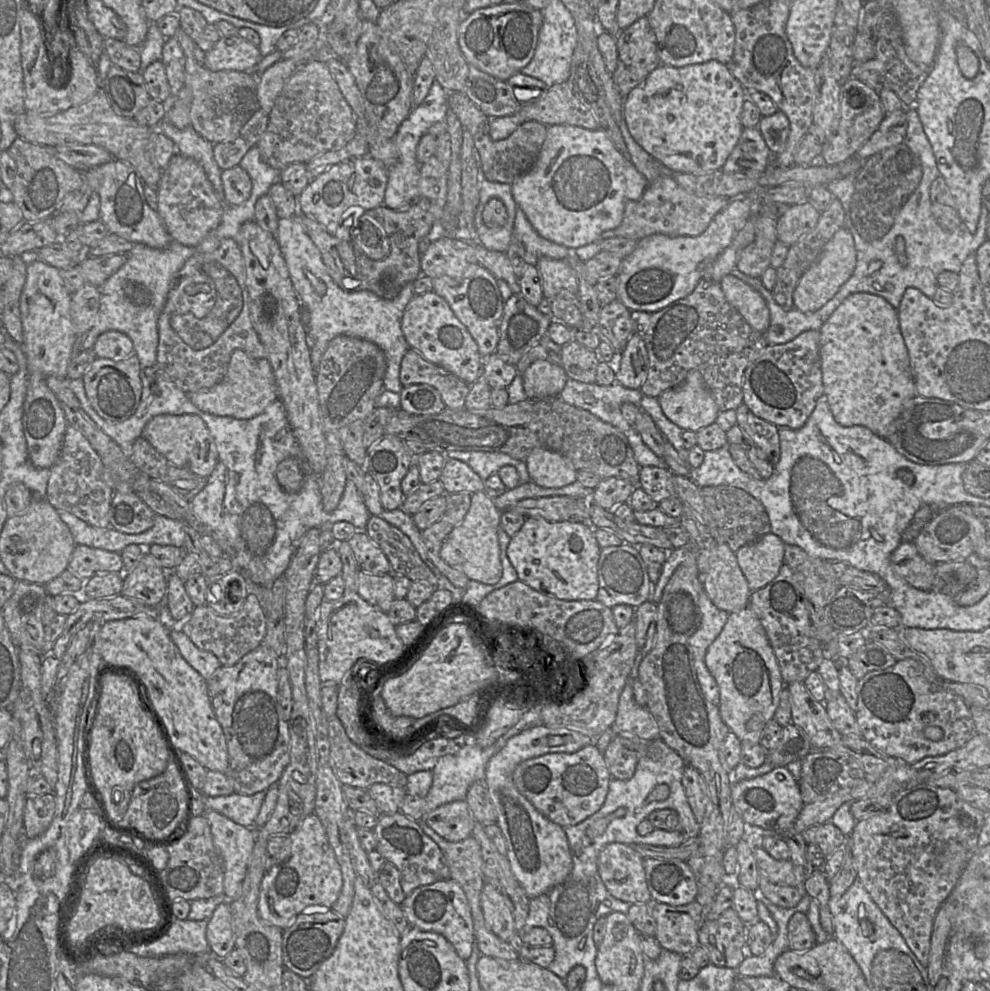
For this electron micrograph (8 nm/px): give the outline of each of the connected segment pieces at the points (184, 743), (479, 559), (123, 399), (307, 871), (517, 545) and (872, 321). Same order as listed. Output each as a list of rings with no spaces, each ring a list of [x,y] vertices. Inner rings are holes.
[[[132,617],[105,622],[99,630],[103,662],[135,671],[144,682],[150,701],[162,719],[173,744],[208,771],[226,773],[228,747],[213,710],[207,680],[183,658],[170,637],[171,629],[158,618]]]
[[[484,491],[471,494],[471,504],[464,519],[447,536],[440,550],[440,557],[450,566],[466,575],[469,580],[486,585],[496,584],[502,576],[500,548],[497,531],[501,511]]]
[[[136,354],[120,361],[96,358],[82,380],[91,406],[105,420],[122,422],[135,413],[142,395],[141,366]]]
[[[312,813],[305,817],[298,828],[289,835],[289,838],[290,854],[283,862],[272,865],[265,872],[261,882],[258,900],[258,912],[260,917],[266,923],[282,930],[291,927],[297,917],[302,913],[330,910],[337,901],[343,886],[341,868],[328,842],[325,829],[317,815]]]
[[[526,518],[524,524],[520,528],[520,530],[511,537],[511,540],[507,546],[507,557],[515,569],[518,580],[528,585],[530,588],[540,592],[544,595],[564,600],[564,601],[584,601],[584,600],[596,600],[597,592],[598,592],[598,573],[597,573],[597,565],[600,556],[601,548],[599,547],[595,537],[594,537],[594,529],[590,528],[580,522],[575,521],[562,521],[562,522],[548,522],[542,518]]]
[[[853,293],[835,309],[819,332],[823,395],[835,421],[845,427],[867,427],[886,439],[889,426],[916,396],[897,310],[880,296]]]

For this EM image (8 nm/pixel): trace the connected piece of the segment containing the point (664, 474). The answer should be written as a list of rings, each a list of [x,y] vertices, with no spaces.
[[[641,467],[638,486],[656,504],[675,496],[674,475],[667,468]]]

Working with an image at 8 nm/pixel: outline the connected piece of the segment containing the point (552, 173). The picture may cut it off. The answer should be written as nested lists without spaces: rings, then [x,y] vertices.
[[[550,125],[547,126],[545,141],[543,142],[535,163],[529,171],[517,177],[511,184],[511,191],[517,207],[523,211],[528,221],[535,231],[543,238],[563,245],[567,248],[575,249],[592,242],[598,241],[600,235],[610,229],[618,227],[622,220],[626,201],[639,199],[646,190],[649,182],[636,169],[630,159],[625,158],[614,146],[612,141],[601,130],[588,130],[583,127],[573,125]]]

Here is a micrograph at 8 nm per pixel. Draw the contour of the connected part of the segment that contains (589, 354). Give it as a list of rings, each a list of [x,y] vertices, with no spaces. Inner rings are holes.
[[[575,340],[561,346],[560,365],[569,379],[581,383],[595,383],[596,369],[600,357],[594,350],[590,350]]]

